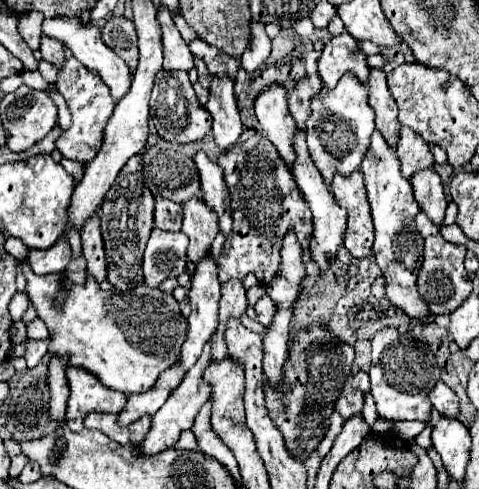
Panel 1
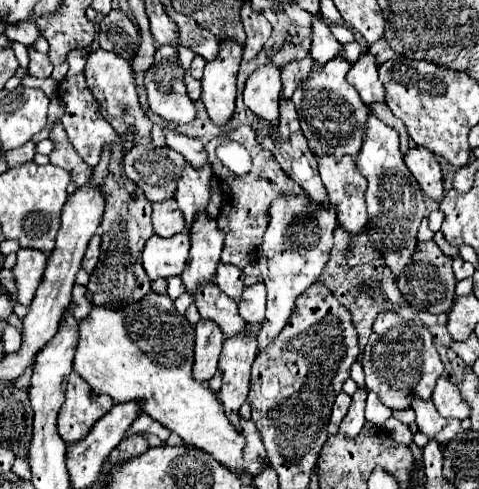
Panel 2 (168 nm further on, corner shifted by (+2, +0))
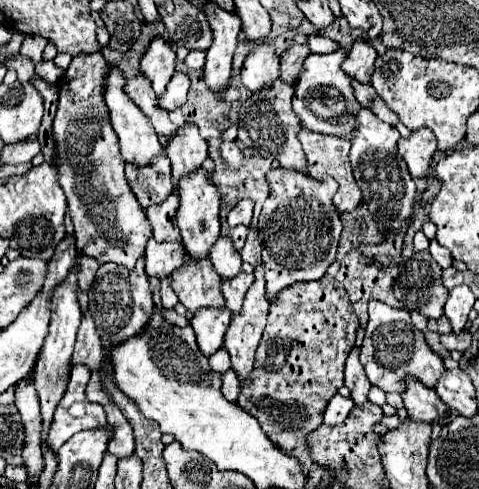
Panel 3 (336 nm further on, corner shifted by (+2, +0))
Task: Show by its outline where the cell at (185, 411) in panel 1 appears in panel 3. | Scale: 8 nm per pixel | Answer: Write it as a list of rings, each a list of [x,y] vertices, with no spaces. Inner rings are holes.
[[[204,307],[194,313],[194,319],[190,321],[190,325],[196,333],[198,347],[206,357],[210,357],[214,351],[222,347],[224,333],[230,323],[230,315],[232,311],[228,311],[228,307],[220,307],[220,309]]]

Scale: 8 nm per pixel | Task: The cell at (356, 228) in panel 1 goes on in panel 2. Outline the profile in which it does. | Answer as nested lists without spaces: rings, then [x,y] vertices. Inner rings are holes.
[[[324,155],[318,157],[318,169],[328,189],[330,203],[336,205],[340,227],[350,235],[362,233],[368,223],[364,201],[366,177],[358,171],[354,159],[332,159],[330,155]]]

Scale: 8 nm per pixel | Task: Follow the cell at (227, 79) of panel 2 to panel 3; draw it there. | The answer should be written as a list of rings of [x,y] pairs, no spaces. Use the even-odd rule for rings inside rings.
[[[204,3],[204,13],[208,17],[210,29],[214,33],[212,45],[206,55],[204,65],[204,81],[214,93],[222,93],[228,85],[232,71],[232,55],[236,49],[236,37],[240,33],[242,21],[236,13],[228,13],[220,9],[216,3]]]

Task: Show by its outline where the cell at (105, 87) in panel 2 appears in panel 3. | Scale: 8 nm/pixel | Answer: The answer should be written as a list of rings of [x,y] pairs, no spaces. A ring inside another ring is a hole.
[[[112,67],[112,71],[108,73],[108,79],[106,79],[104,99],[106,99],[106,105],[110,109],[112,127],[118,135],[118,141],[120,141],[120,153],[122,153],[126,163],[132,163],[136,167],[146,167],[152,163],[154,157],[160,157],[164,153],[164,147],[158,141],[158,135],[152,127],[152,121],[136,107],[136,103],[124,93],[122,87],[124,87],[124,73],[118,67]]]

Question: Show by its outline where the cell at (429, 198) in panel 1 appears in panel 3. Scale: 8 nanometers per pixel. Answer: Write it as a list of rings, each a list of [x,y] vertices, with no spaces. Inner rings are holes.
[[[428,127],[416,129],[410,133],[410,137],[400,139],[398,151],[406,161],[412,177],[426,177],[432,155],[436,151],[436,137]]]

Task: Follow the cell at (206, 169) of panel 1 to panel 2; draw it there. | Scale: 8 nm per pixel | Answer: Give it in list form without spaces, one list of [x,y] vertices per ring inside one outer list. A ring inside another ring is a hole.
[[[164,129],[164,135],[166,135],[168,147],[172,147],[178,153],[186,155],[186,161],[192,167],[196,167],[196,169],[202,169],[204,165],[210,165],[212,167],[212,163],[208,161],[206,149],[204,149],[204,145],[202,145],[200,139],[190,139],[190,137],[174,131],[174,129]]]

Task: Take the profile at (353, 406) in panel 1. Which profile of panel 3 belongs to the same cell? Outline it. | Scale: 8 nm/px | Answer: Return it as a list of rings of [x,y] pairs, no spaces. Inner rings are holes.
[[[334,395],[330,399],[326,411],[324,411],[324,423],[326,425],[340,425],[348,417],[348,413],[350,413],[352,407],[354,407],[352,399],[342,397],[342,395]]]

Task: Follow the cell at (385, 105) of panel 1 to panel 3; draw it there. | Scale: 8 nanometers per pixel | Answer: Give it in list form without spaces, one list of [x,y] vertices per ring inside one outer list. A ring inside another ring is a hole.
[[[356,39],[342,63],[342,69],[354,79],[360,79],[360,83],[368,83],[374,71],[374,59],[376,59],[376,49],[368,45],[364,39]]]

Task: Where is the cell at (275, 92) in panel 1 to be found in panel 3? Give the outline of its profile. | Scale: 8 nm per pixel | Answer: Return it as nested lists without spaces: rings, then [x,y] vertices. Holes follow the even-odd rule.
[[[268,43],[256,45],[242,65],[242,83],[250,91],[260,91],[270,87],[274,79],[280,77],[280,57],[276,49]]]

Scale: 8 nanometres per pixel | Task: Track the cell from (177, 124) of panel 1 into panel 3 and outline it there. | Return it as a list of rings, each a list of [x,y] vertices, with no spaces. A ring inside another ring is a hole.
[[[154,37],[142,57],[142,73],[150,79],[156,95],[168,85],[168,79],[174,73],[174,61],[176,53],[172,47],[162,37]]]

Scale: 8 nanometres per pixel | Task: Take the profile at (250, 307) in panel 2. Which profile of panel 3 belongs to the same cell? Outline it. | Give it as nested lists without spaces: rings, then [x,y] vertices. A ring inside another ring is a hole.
[[[238,273],[236,277],[232,279],[222,279],[222,295],[224,295],[224,301],[226,301],[226,307],[230,311],[240,311],[242,307],[242,301],[244,301],[244,295],[248,291],[248,287],[252,285],[252,279],[254,275],[252,273]]]

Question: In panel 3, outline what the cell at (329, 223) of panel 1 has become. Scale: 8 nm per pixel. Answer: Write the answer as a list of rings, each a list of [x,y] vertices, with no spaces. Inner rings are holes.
[[[280,77],[264,91],[254,91],[240,107],[238,119],[238,137],[248,147],[256,149],[262,157],[274,157],[282,167],[294,167],[304,171],[304,151],[300,141],[296,139],[296,131],[300,129],[300,121],[292,109],[294,87],[284,83]]]

